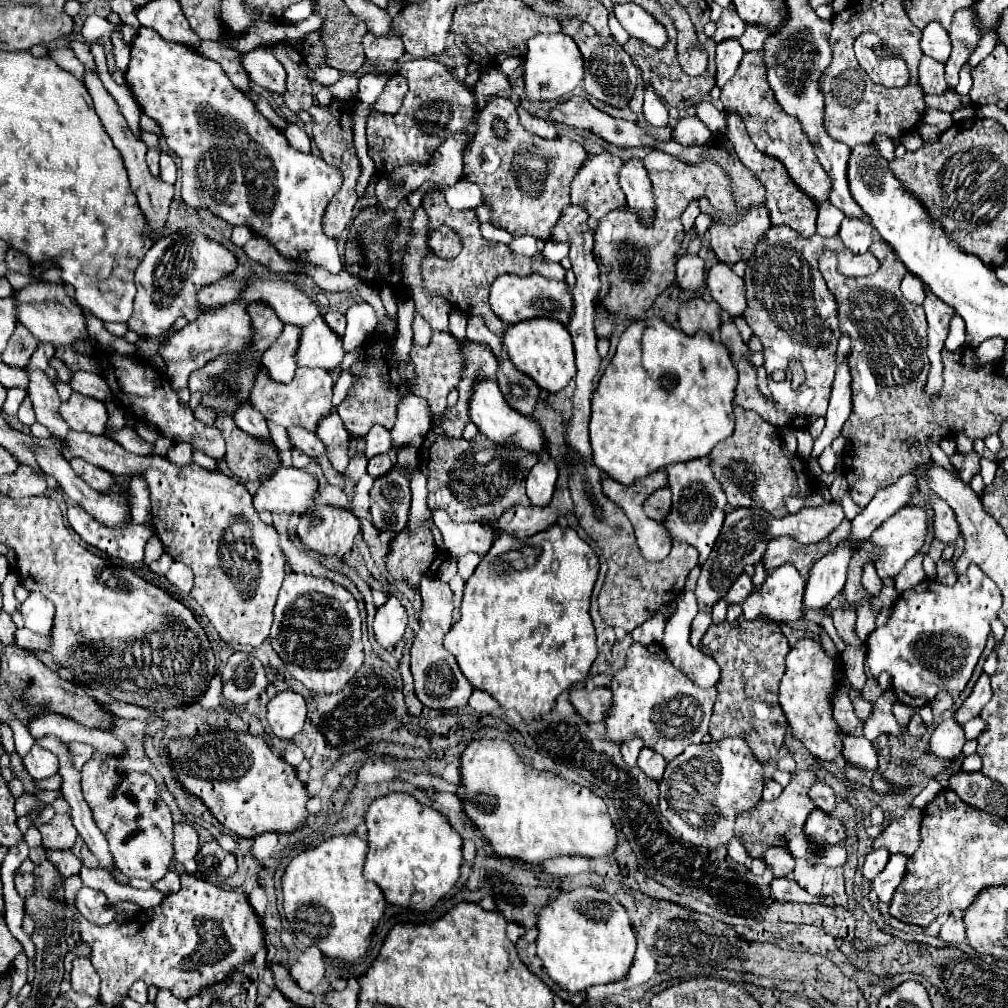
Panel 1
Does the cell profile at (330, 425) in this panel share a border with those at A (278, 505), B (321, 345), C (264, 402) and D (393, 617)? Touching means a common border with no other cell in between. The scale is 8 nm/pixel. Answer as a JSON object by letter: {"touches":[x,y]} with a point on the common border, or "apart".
{"A":"apart","B":"apart","C":{"touches":[320,421]},"D":"apart"}

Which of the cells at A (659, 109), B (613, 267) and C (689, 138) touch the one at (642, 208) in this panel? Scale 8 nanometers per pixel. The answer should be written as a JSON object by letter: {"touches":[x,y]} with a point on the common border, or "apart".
{"A":"apart","B":{"touches":[654,200]},"C":"apart"}

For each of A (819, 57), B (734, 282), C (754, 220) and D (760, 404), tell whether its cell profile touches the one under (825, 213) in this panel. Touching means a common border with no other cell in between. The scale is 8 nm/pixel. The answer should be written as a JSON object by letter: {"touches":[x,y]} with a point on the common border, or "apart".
{"A":{"touches":[837,207]},"B":"apart","C":"apart","D":{"touches":[826,236]}}

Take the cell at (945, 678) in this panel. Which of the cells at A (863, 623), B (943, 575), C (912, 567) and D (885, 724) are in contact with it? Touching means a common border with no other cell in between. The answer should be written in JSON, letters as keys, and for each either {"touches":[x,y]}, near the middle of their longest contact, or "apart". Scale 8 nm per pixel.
{"A":{"touches":[869,634]},"B":{"touches":[945,584]},"C":{"touches":[912,587]},"D":{"touches":[894,694]}}

